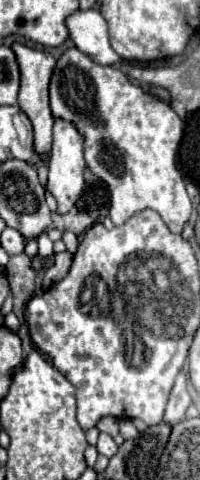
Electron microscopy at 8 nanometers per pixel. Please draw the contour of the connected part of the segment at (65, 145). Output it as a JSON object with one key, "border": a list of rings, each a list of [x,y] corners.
{"border":[[[62,118],[54,120],[54,140],[50,152],[50,174],[48,174],[48,188],[58,200],[58,214],[66,214],[82,194],[84,188],[84,136],[76,130],[74,122],[64,122]]]}

